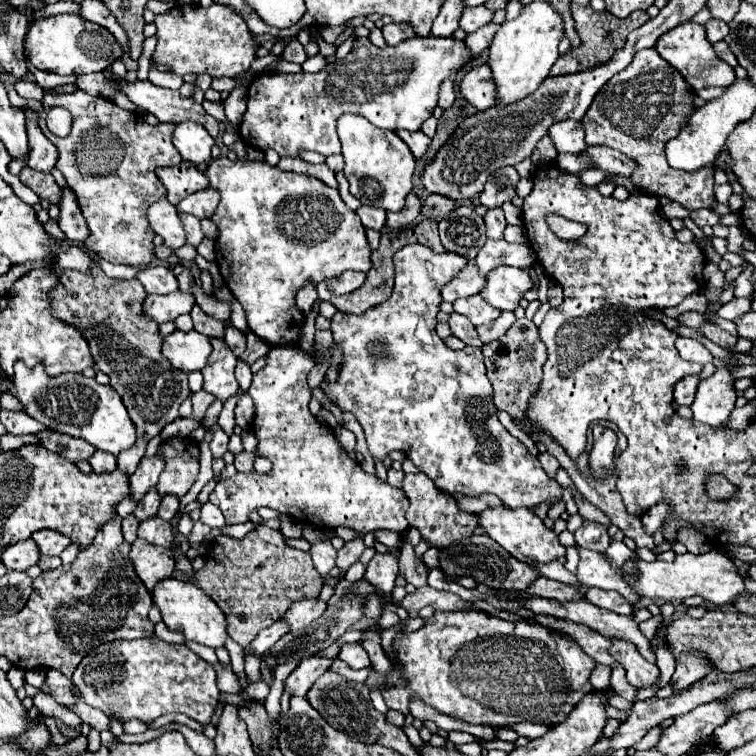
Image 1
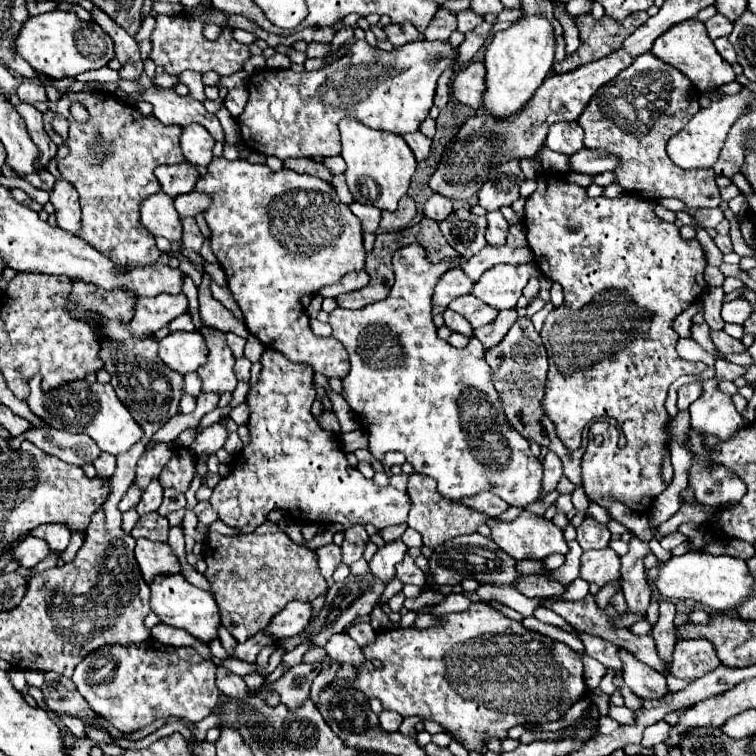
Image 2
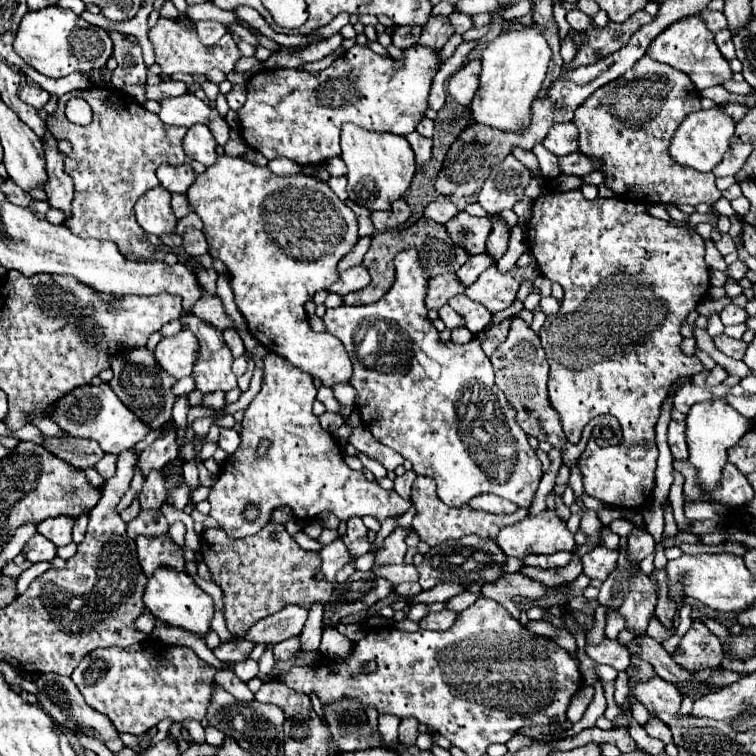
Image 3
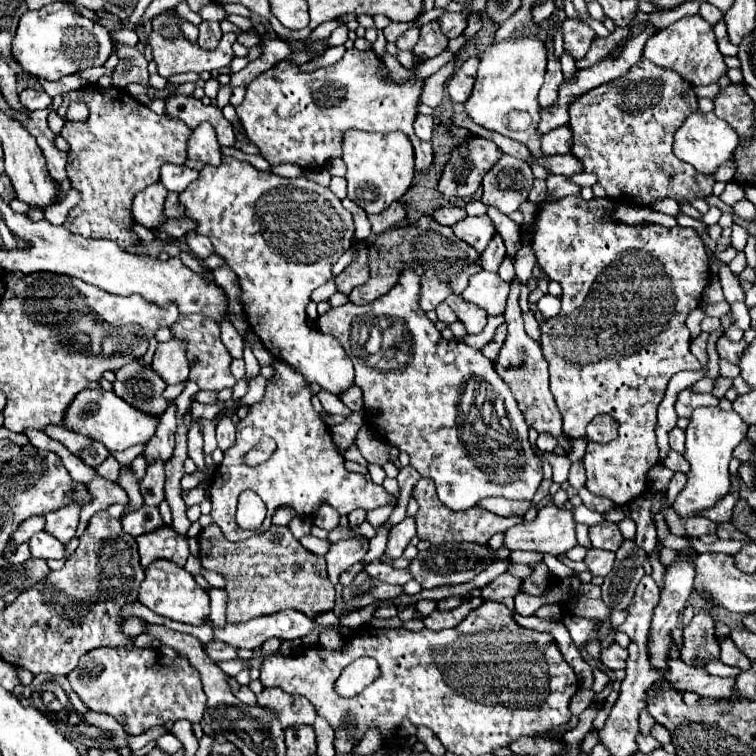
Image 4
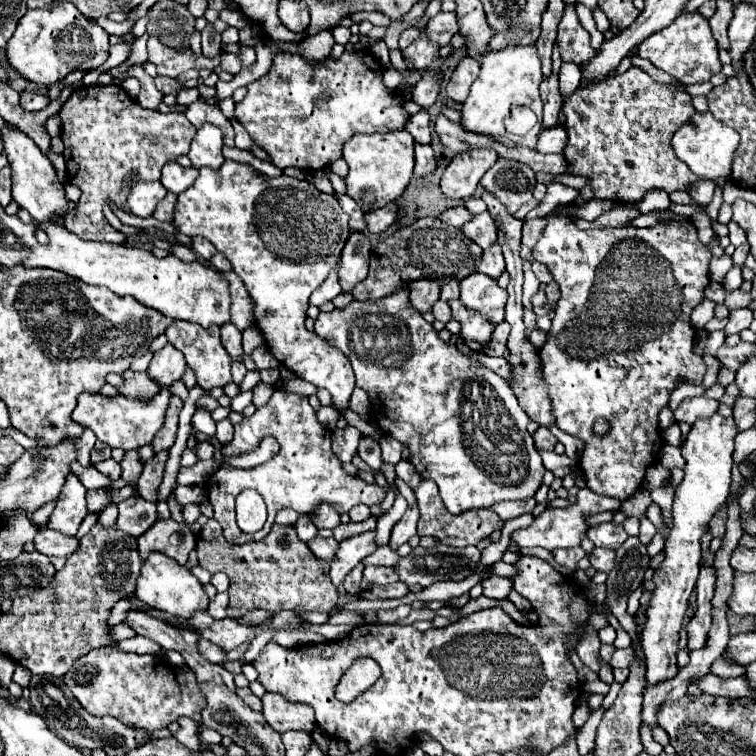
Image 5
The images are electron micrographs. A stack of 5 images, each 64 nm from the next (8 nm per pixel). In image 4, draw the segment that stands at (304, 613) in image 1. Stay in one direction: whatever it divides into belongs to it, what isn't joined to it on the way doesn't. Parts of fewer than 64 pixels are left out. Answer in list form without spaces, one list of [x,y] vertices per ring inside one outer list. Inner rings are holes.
[[[292,608],[270,614],[270,616],[258,616],[258,620],[250,620],[246,624],[228,622],[222,628],[222,626],[214,626],[210,618],[206,618],[206,624],[214,630],[216,640],[226,642],[234,648],[256,648],[256,646],[262,646],[272,636],[294,640],[294,638],[306,636],[308,632],[316,628],[312,618],[306,618],[302,612]]]

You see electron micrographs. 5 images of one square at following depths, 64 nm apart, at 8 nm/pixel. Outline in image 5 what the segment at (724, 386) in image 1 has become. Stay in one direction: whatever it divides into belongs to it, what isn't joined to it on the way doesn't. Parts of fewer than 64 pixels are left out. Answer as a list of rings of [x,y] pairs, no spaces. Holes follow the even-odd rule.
[[[714,414],[706,420],[696,420],[692,426],[682,456],[686,460],[684,480],[676,488],[674,506],[672,506],[672,528],[664,542],[664,562],[654,570],[654,596],[646,610],[646,622],[642,626],[642,648],[646,654],[646,686],[656,686],[666,680],[672,680],[678,674],[676,654],[680,652],[680,628],[684,614],[688,610],[688,598],[694,590],[700,570],[700,538],[708,532],[710,520],[724,506],[730,484],[732,484],[732,452],[734,452],[736,426],[732,418]]]

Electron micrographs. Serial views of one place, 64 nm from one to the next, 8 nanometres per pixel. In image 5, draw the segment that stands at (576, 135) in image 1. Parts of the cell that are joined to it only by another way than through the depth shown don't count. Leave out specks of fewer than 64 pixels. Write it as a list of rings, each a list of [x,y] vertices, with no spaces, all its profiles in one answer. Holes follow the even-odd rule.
[[[558,126],[558,128],[542,130],[536,150],[540,154],[562,154],[564,146],[566,146],[566,130],[564,126]]]

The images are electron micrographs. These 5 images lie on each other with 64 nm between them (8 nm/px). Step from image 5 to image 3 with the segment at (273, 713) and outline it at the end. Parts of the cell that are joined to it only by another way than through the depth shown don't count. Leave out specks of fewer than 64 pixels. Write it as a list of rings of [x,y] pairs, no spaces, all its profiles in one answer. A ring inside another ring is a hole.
[[[278,682],[262,684],[262,688],[256,692],[256,700],[282,708],[286,712],[286,718],[294,718],[294,716],[302,716],[306,720],[310,718],[310,710],[312,710],[310,698],[306,694],[290,690]]]

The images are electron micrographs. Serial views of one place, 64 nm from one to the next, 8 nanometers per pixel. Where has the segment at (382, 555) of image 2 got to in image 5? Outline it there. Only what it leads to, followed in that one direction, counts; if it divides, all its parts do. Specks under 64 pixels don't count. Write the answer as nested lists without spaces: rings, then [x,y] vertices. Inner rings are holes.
[[[412,504],[406,514],[402,516],[400,522],[396,522],[396,526],[392,528],[392,536],[390,536],[390,546],[396,550],[400,544],[408,542],[412,536],[416,536],[416,524],[418,524],[418,504]]]

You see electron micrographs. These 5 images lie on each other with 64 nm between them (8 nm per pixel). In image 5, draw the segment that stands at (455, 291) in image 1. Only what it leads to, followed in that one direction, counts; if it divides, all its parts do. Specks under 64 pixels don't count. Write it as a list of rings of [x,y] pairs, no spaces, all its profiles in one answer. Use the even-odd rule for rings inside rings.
[[[414,280],[410,282],[410,292],[408,292],[408,298],[410,298],[410,304],[420,312],[428,312],[434,302],[440,298],[440,286],[432,280]]]

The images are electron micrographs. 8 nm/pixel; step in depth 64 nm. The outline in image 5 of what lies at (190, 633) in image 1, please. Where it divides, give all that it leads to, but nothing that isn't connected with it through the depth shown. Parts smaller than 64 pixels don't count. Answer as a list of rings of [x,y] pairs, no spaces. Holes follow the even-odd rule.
[[[152,552],[148,560],[142,564],[140,574],[138,574],[138,584],[136,584],[136,596],[148,606],[164,610],[172,616],[180,616],[180,618],[192,616],[194,610],[208,608],[208,596],[200,580],[190,570],[186,570],[180,564],[174,564],[174,560],[170,560],[168,556],[162,556],[160,552]]]

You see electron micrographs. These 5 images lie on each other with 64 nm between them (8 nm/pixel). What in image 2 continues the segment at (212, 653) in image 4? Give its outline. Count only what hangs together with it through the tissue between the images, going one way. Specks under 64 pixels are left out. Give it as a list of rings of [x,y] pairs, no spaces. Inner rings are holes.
[[[258,632],[258,634],[254,634],[250,640],[246,640],[244,644],[236,644],[232,658],[246,660],[246,662],[254,662],[258,650],[260,650],[264,644],[274,644],[274,640],[272,640],[266,632]]]

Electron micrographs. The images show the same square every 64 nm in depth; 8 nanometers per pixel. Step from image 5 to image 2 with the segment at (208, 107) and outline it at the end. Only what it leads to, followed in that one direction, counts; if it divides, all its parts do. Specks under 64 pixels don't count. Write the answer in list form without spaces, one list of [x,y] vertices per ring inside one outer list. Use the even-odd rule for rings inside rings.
[[[150,88],[148,92],[142,94],[142,100],[150,102],[154,106],[154,116],[162,122],[162,124],[178,124],[178,126],[186,126],[186,124],[202,124],[216,142],[224,142],[224,130],[216,118],[216,114],[210,114],[202,102],[194,100],[190,94],[188,96],[178,96],[172,90],[156,90]]]

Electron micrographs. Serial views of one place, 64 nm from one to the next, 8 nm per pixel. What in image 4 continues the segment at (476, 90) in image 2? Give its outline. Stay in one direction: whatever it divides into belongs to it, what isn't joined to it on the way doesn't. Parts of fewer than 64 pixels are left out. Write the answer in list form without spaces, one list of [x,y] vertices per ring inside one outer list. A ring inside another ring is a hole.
[[[468,58],[448,80],[446,90],[454,102],[464,102],[470,96],[476,80],[476,72],[478,72],[478,58]]]

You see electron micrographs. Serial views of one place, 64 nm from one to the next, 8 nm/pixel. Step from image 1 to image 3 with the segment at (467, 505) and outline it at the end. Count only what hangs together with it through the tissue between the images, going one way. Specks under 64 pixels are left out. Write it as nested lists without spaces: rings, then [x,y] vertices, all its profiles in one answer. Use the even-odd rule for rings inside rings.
[[[482,494],[470,500],[470,506],[476,510],[486,510],[490,514],[514,514],[518,510],[516,504],[510,504],[510,500],[502,500],[494,494]]]

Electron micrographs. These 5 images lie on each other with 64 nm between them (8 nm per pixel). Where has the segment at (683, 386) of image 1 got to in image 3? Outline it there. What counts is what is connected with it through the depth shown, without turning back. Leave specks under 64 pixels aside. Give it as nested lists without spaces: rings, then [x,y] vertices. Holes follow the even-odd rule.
[[[688,384],[688,386],[684,386],[682,390],[676,392],[676,396],[674,396],[674,408],[678,412],[686,414],[686,412],[690,412],[692,404],[706,402],[706,400],[712,400],[712,398],[714,398],[714,394],[712,394],[710,388],[696,386],[696,384]]]

